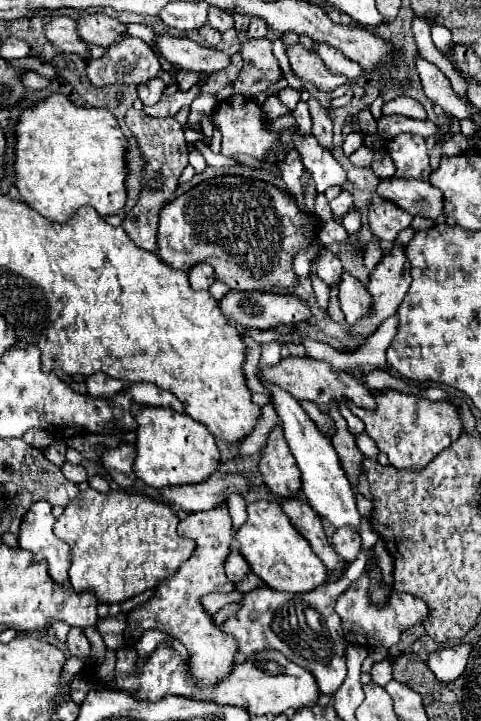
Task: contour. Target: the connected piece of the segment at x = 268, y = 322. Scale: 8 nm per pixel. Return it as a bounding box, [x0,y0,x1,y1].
[220,291,312,329]

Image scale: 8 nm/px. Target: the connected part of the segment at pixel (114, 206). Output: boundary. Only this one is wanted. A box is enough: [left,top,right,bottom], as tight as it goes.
[16,95,126,223]

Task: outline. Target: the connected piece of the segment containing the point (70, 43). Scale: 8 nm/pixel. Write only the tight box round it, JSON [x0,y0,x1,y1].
[44,17,90,59]

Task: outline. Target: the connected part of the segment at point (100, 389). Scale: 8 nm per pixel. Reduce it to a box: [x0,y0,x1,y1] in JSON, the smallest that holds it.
[84,375,124,399]

